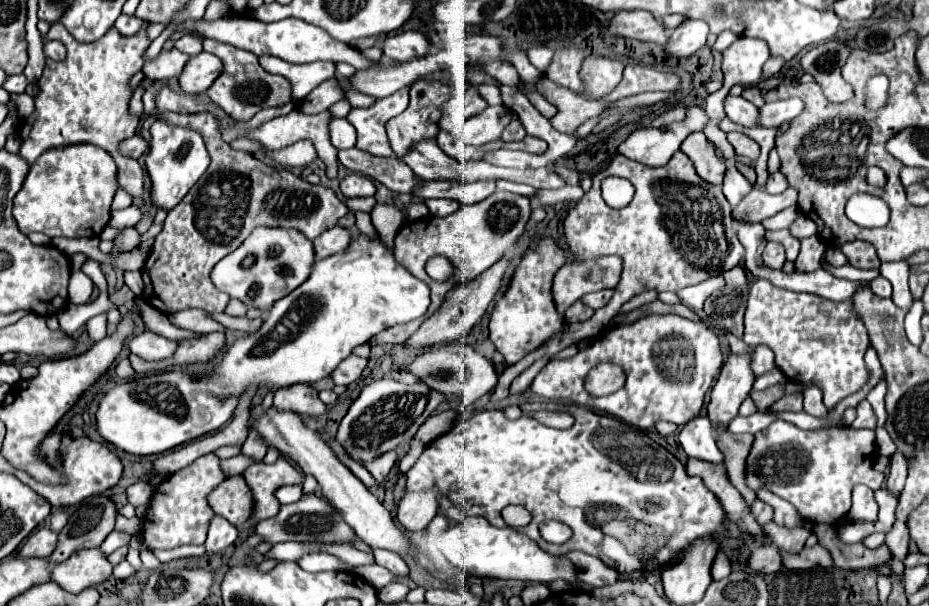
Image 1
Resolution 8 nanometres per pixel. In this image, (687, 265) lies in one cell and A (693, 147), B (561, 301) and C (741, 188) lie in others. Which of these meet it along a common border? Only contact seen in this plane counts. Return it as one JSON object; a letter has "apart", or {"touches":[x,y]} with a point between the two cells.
{"A":{"touches":[708,182]},"B":{"touches":[603,256]},"C":{"touches":[726,198]}}

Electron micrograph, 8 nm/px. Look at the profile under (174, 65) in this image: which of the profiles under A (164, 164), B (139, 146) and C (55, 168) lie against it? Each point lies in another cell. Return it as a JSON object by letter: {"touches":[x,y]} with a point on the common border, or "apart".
{"A":"apart","B":"apart","C":"apart"}

